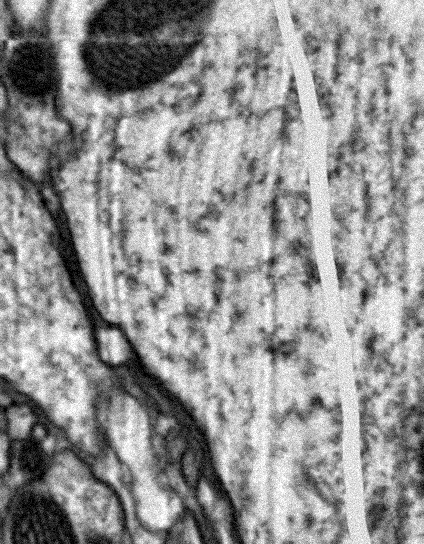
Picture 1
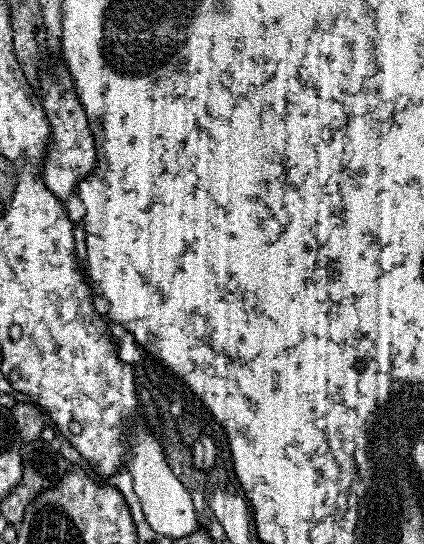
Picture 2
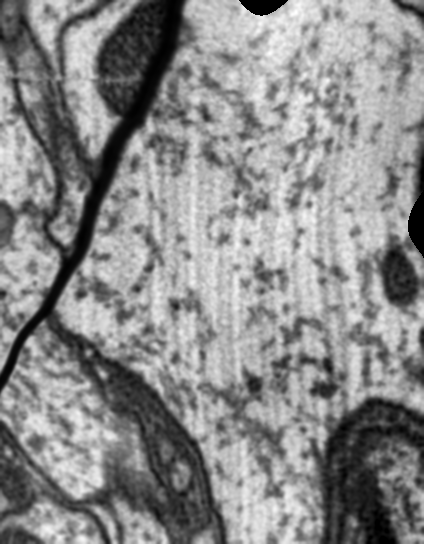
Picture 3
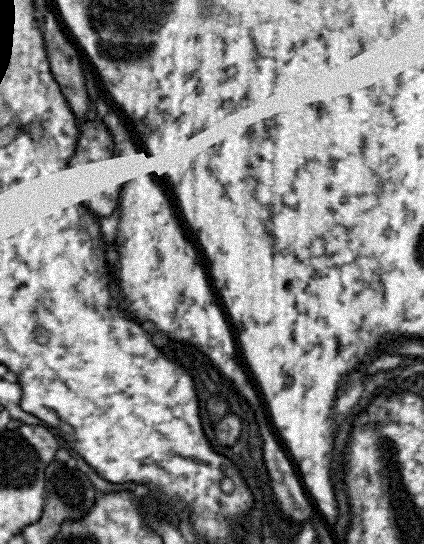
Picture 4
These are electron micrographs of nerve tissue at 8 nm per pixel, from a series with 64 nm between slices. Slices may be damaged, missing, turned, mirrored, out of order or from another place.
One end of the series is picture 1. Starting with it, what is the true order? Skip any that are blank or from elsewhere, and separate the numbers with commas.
1, 2, 3, 4

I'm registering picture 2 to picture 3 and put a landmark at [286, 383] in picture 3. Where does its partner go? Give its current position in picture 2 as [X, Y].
[327, 357]

